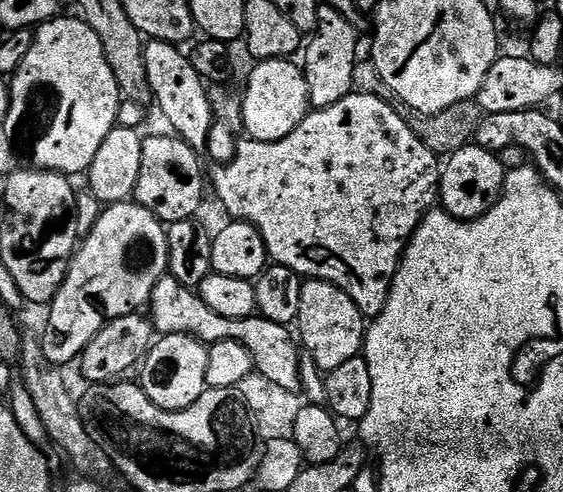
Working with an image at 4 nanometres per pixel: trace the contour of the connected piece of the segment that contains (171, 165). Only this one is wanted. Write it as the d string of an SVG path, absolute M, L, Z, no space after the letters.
M177 134L170 136L146 136L142 141L142 153L140 154L140 178L136 178L136 190L133 203L144 206L151 214L169 226L176 222L193 220L202 208L202 191L207 191L208 180L202 177L202 160L199 153L192 146L188 146Z

